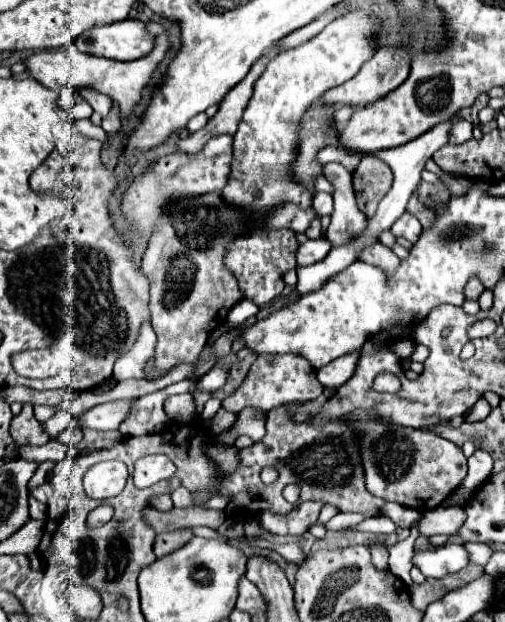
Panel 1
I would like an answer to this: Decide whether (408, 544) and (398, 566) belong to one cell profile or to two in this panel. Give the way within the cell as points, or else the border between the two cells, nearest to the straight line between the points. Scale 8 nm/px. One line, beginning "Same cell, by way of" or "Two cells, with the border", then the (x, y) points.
Same cell, by way of (406, 555)

